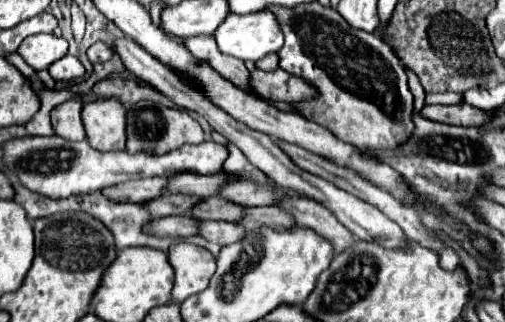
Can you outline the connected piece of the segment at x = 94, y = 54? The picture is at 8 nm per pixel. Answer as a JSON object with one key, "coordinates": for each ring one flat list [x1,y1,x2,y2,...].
{"coordinates":[[94,43,94,45,86,51,86,55,88,55,88,59,90,59,92,63,104,63,104,61,108,61,108,59,114,55,114,49,108,47,108,45,104,45,104,43]]}

